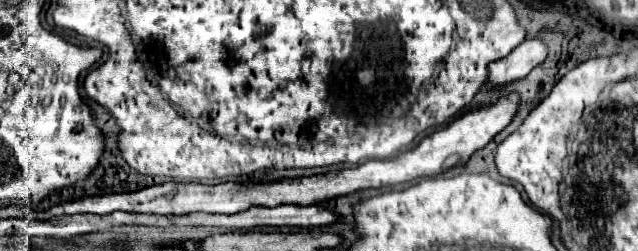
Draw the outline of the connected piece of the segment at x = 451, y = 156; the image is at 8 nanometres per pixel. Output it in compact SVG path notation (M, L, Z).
M517 96L501 98L495 104L489 104L479 110L471 110L465 116L451 122L447 128L437 130L435 134L423 138L415 148L401 152L395 158L387 160L367 160L365 164L357 168L347 170L331 170L327 174L307 176L307 178L295 178L295 180L279 180L269 184L237 184L237 182L225 182L215 186L203 186L203 184L159 184L149 186L137 192L125 192L125 194L105 194L105 196L87 196L73 202L63 202L53 206L47 214L49 216L61 216L61 214L81 214L81 212L93 212L93 214L109 214L115 210L125 212L143 212L143 214L189 214L189 212L215 212L215 214L237 214L249 206L281 206L281 204L297 204L297 206L311 206L319 204L323 200L329 200L329 196L343 196L353 194L357 190L367 188L383 188L393 184L405 184L419 178L437 176L457 164L465 164L469 156L475 150L481 150L497 132L501 132L515 116L517 112Z

